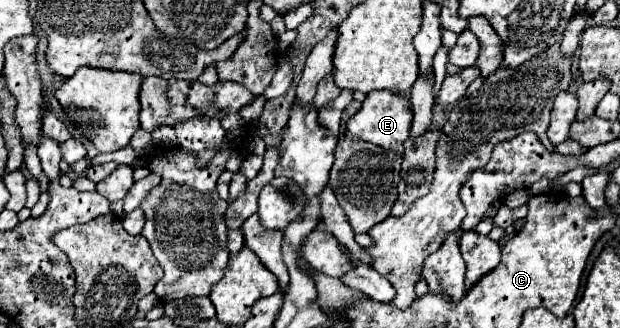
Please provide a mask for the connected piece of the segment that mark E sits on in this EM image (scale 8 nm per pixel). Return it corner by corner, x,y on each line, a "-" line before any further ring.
385,90
385,92
369,92
367,98
363,100
361,110
353,114
345,126
347,126
347,132
351,132
353,136
365,142
391,150
395,154
403,154
403,142
411,134
411,120
413,120
413,112
409,108
409,102
403,96
389,94
389,90

